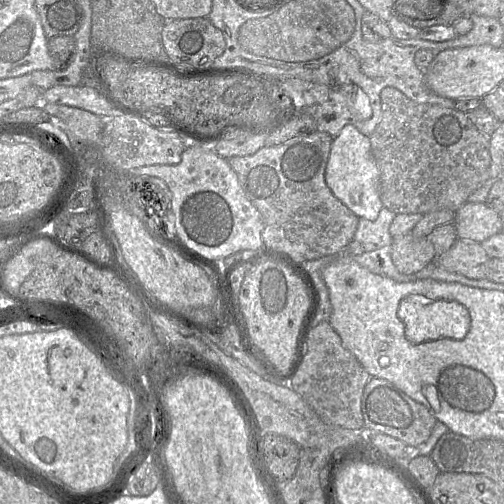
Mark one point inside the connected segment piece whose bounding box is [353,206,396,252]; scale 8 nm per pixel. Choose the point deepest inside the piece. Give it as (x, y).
(372, 235)

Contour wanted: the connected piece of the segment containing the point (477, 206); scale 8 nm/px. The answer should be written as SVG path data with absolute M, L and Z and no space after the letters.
M486 202L464 203L456 211L454 225L458 238L477 243L502 232L500 213L489 207Z

